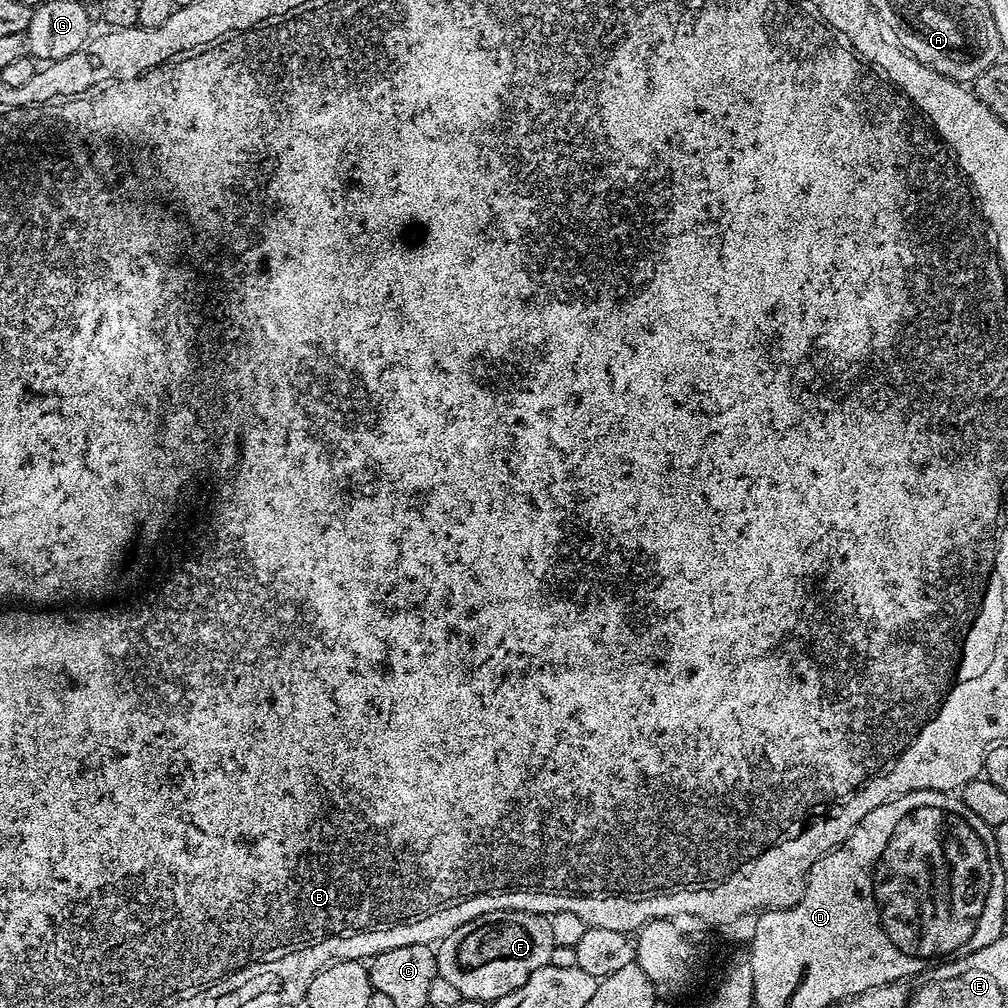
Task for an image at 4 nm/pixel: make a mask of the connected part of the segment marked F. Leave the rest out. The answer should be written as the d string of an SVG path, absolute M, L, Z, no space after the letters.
M491 912L488 916L477 916L475 920L458 926L458 930L439 941L436 971L454 985L463 999L491 1002L518 990L539 967L550 964L550 954L554 949L556 943L550 934L548 920L543 915L534 912Z

